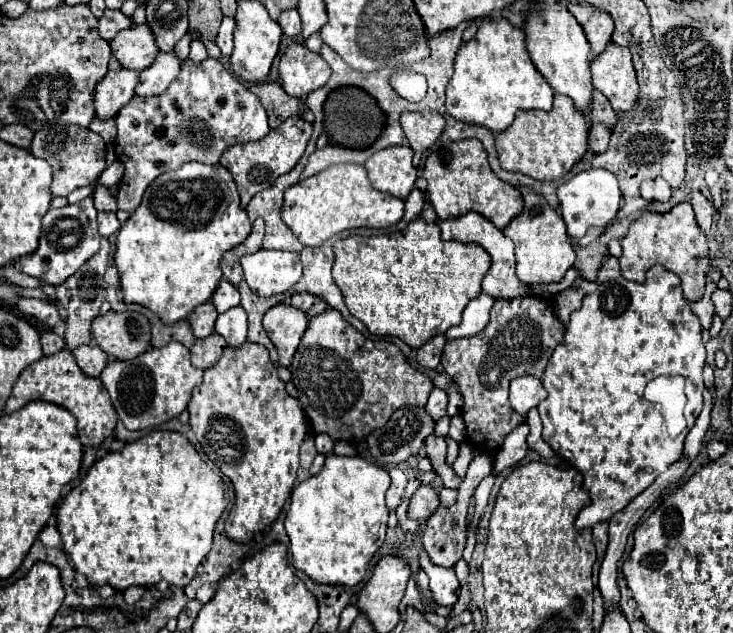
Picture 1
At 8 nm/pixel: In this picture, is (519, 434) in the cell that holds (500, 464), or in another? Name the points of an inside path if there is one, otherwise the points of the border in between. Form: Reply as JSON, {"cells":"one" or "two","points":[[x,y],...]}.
{"cells":"one","points":[[509,449]]}

